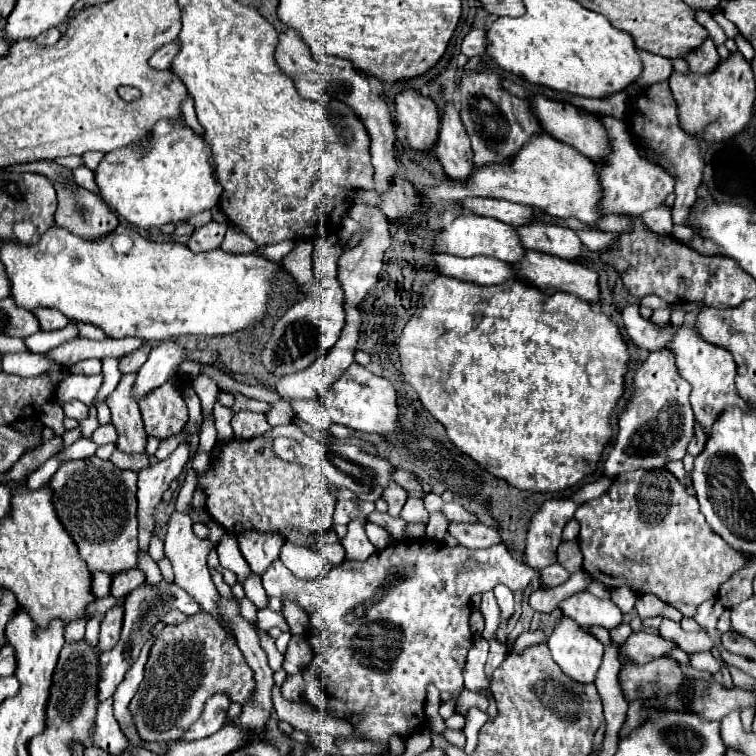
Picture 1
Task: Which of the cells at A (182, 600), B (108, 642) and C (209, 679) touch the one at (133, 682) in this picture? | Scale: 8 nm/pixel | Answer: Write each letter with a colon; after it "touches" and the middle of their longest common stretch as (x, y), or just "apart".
A: touches (130, 666)
B: apart
C: touches (136, 692)

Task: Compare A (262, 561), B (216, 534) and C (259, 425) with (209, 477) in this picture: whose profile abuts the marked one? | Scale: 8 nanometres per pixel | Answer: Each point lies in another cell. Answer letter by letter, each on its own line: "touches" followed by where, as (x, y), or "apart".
A: touches (261, 531)
B: touches (219, 524)
C: touches (245, 438)

